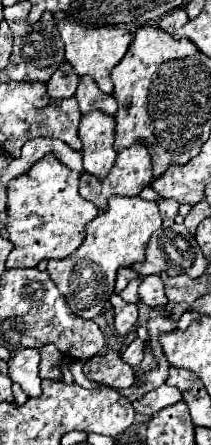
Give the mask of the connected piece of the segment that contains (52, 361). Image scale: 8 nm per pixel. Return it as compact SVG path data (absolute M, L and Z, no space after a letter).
M47 345L47 347L39 349L39 351L41 351L41 371L39 371L39 375L41 375L43 379L61 381L61 379L63 379L61 365L65 363L63 355L61 355L55 347L51 347L51 345Z

